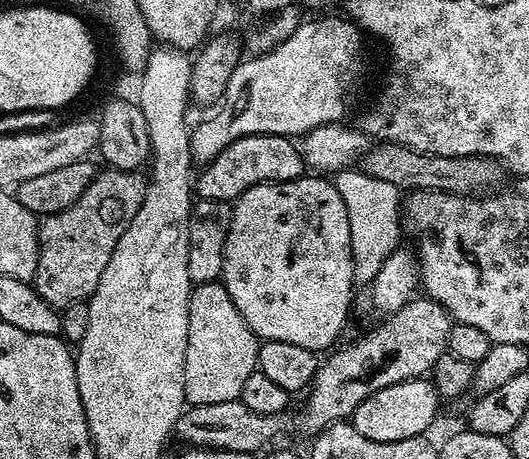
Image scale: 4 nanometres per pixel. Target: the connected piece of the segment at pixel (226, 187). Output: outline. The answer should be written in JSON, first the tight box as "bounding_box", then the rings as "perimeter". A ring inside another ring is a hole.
{"bounding_box":[195,135,305,201],"perimeter":[[[248,135],[227,145],[219,157],[200,168],[201,176],[198,179],[196,176],[195,191],[203,199],[236,201],[249,187],[260,183],[286,183],[302,178],[305,170],[301,152],[292,138],[284,135]]]}

